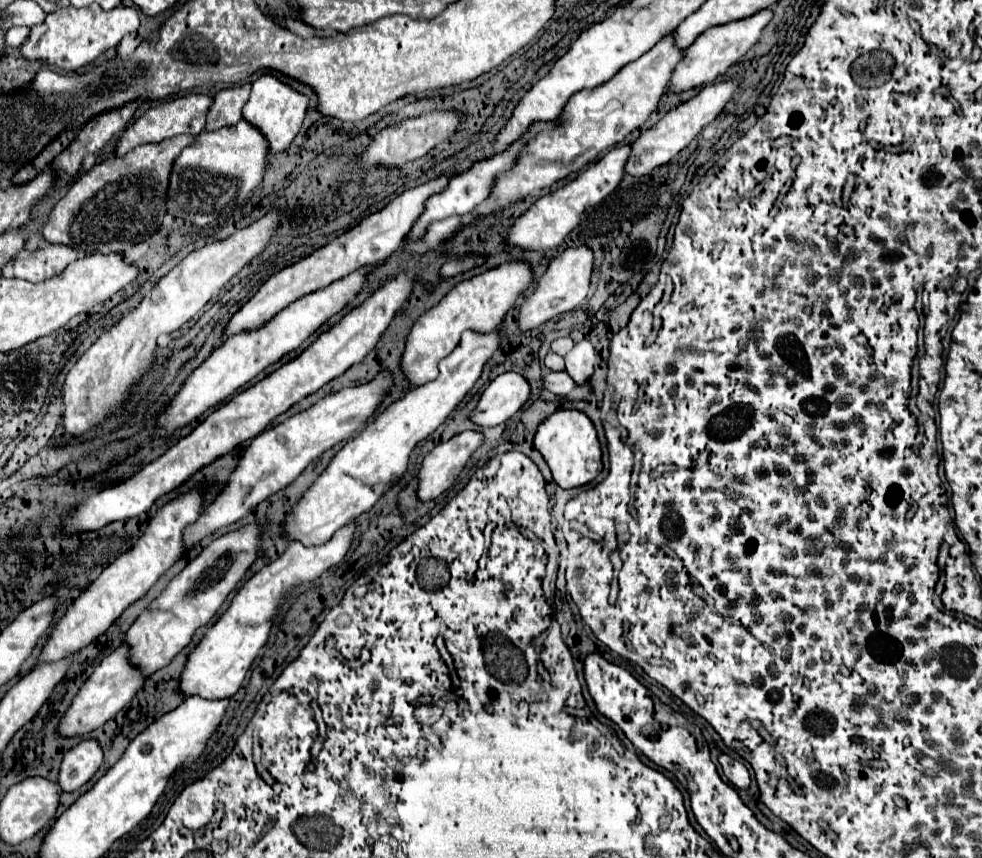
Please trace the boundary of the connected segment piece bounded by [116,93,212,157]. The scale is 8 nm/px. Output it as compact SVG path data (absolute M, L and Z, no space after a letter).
M182 95L176 99L170 99L166 103L160 103L156 107L150 107L142 117L138 117L122 135L118 147L116 147L116 157L124 157L128 151L132 151L136 145L144 145L144 143L158 143L162 139L170 139L174 135L180 133L188 133L188 135L198 135L204 131L206 127L206 113L208 107L212 105L212 97L210 95Z

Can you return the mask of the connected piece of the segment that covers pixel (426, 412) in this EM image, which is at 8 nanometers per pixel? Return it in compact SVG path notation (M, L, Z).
M498 325L496 329L492 329L488 333L464 331L462 339L460 339L460 345L446 359L440 361L440 373L438 373L436 379L408 391L404 399L388 405L386 411L380 413L374 423L370 423L366 429L362 429L360 435L356 435L352 441L348 441L334 455L328 469L310 485L310 489L304 493L302 501L294 505L292 515L286 519L286 525L284 525L286 537L288 539L298 539L304 545L320 545L320 543L328 541L334 535L334 531L338 531L342 527L342 523L348 523L350 519L358 517L360 513L370 511L374 507L374 503L404 477L404 473L408 469L408 463L410 463L412 449L420 441L424 441L428 435L432 435L450 417L450 413L464 401L468 391L480 379L484 365L500 349L500 343L502 343L502 325Z

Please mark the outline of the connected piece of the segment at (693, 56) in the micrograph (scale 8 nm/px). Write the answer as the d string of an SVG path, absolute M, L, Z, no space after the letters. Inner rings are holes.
M772 7L760 9L750 17L738 19L738 21L730 21L724 25L716 25L708 31L704 31L688 49L686 49L686 57L682 59L682 63L678 63L672 81L670 81L670 91L680 93L692 87L702 87L712 83L718 75L722 75L730 65L734 65L742 55L746 55L746 51L760 39L762 31L766 29L766 25L772 21L774 11Z

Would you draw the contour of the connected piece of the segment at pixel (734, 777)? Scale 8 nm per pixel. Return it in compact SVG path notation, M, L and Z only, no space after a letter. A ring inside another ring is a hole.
M722 753L720 755L720 765L722 765L722 771L726 775L726 779L736 787L736 789L748 789L750 785L750 775L748 775L748 769L744 767L744 763L732 759L730 755Z

